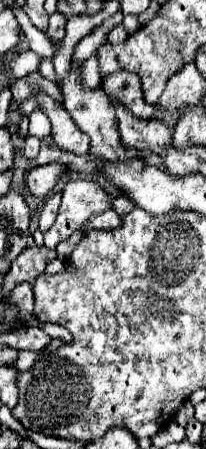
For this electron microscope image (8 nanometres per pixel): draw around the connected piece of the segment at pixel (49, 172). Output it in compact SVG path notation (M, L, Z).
M52 162L46 166L32 168L26 176L26 188L32 196L44 198L50 194L50 190L56 186L56 182L62 178L62 174L68 170L66 164L62 162Z

